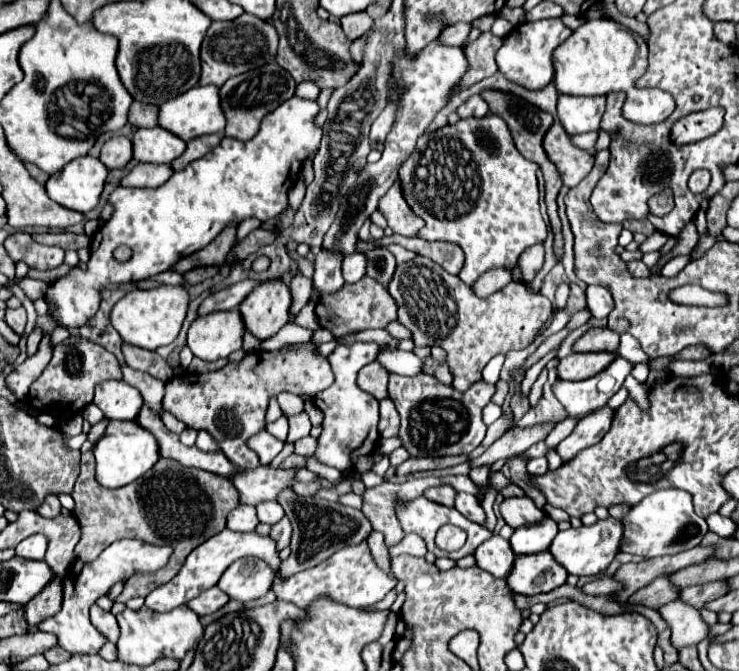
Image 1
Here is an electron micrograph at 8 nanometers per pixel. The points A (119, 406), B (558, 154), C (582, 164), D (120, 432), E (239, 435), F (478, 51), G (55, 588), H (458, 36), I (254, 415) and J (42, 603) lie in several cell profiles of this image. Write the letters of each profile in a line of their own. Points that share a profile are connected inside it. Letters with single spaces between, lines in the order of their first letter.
A
B C
D
E I
F
G J
H

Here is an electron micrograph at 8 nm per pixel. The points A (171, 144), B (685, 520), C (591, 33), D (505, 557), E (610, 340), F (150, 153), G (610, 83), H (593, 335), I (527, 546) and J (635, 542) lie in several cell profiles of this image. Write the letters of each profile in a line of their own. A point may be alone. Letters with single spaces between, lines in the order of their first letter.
A F
B J
C G
D
E H
I

